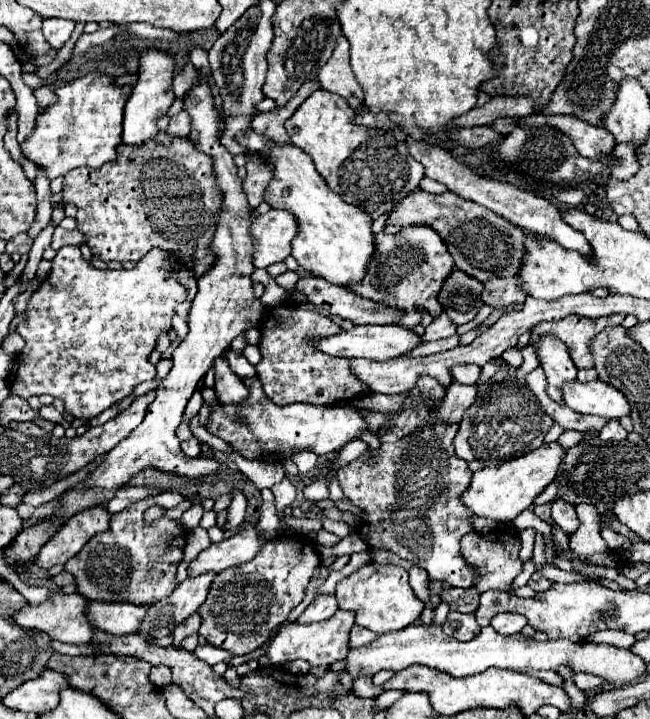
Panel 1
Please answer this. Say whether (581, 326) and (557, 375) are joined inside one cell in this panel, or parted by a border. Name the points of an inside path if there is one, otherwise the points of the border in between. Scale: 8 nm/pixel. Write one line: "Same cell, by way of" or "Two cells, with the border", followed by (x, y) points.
Two cells, with the border (536, 350), (542, 337), (547, 337), (548, 335), (557, 337), (568, 348), (571, 360), (579, 370)

